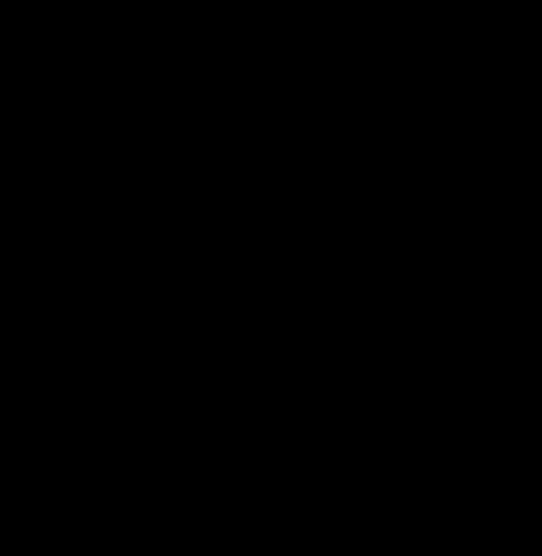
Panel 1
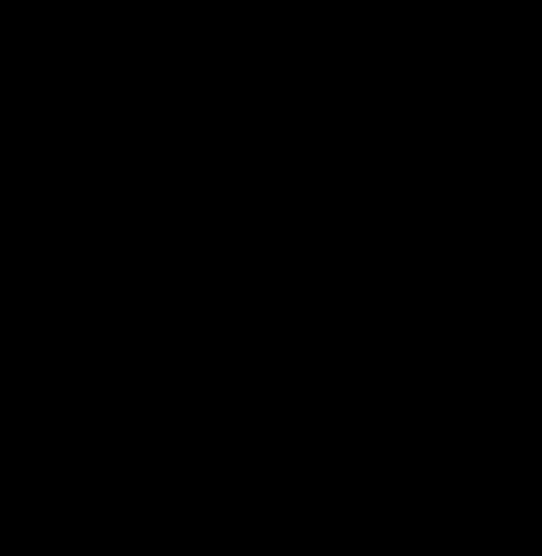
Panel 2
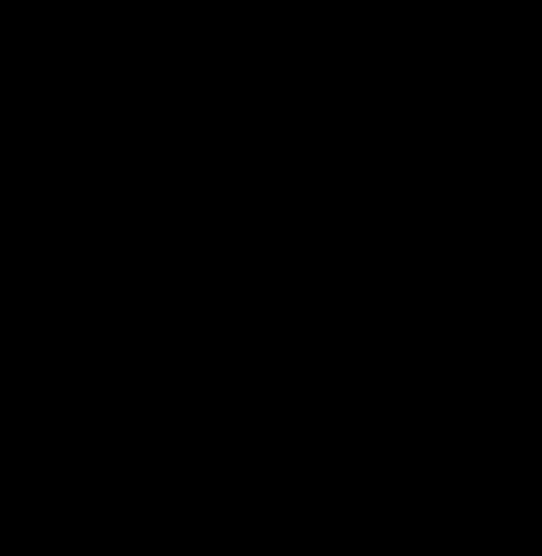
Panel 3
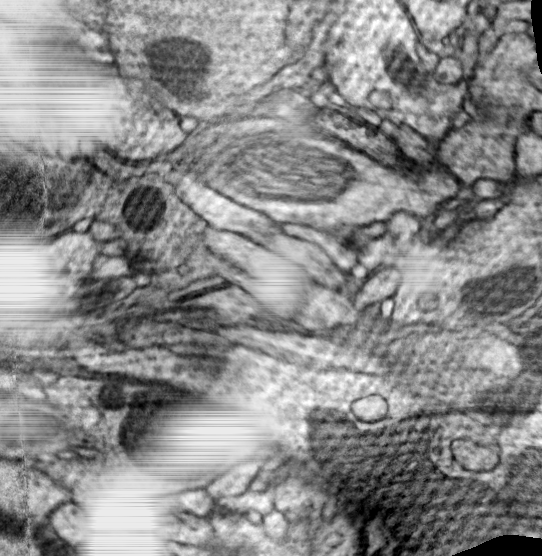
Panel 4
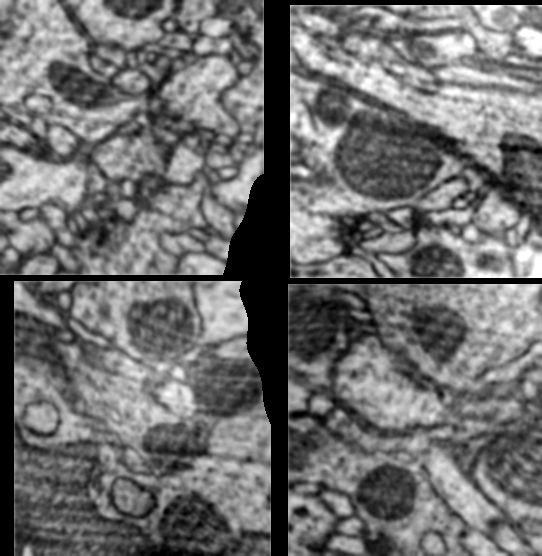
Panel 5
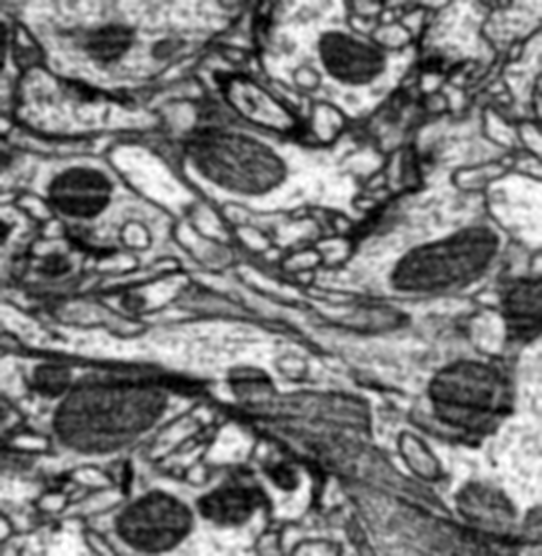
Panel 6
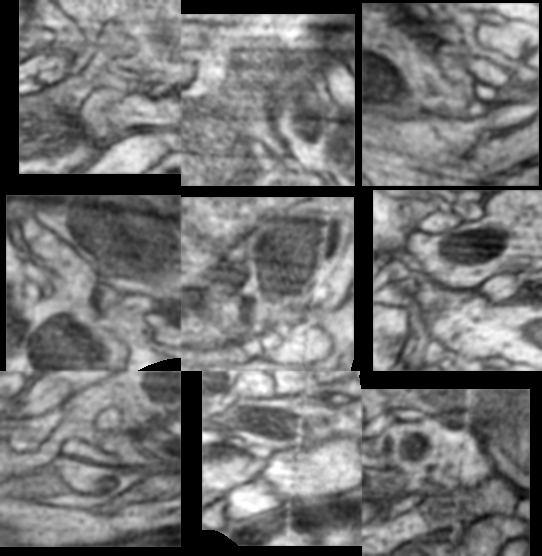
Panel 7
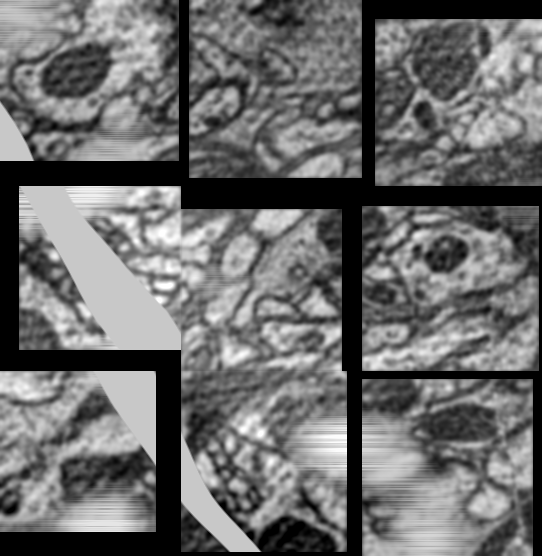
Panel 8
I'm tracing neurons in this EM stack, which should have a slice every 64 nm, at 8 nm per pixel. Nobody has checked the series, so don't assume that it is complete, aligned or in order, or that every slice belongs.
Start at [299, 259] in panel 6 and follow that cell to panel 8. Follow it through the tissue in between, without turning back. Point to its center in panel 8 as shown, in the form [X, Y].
[160, 266]

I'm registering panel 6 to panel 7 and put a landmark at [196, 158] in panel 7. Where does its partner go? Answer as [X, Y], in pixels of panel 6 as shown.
[404, 539]

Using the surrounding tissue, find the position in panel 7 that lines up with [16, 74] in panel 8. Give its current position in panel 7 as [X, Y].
[411, 240]

